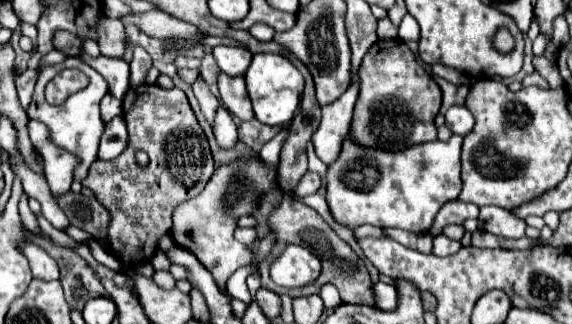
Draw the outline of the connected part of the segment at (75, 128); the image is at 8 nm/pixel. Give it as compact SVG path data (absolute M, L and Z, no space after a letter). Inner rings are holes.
M69 56L63 64L59 66L43 66L40 69L39 80L37 80L37 86L35 86L35 94L33 94L33 102L29 106L29 118L35 118L39 122L45 122L51 130L51 136L53 136L53 142L55 144L61 144L61 148L77 154L81 158L81 164L75 168L75 180L83 182L87 172L89 172L89 166L97 160L97 148L99 148L99 140L101 140L101 134L103 134L103 120L101 120L101 114L99 114L99 102L101 98L107 94L107 82L105 78L93 70L91 66L87 66L85 62L81 62L77 56ZM65 66L75 66L79 68L81 72L85 72L89 76L89 86L81 92L75 92L71 94L63 104L59 106L51 106L45 102L44 90L46 85L59 73L61 68Z

